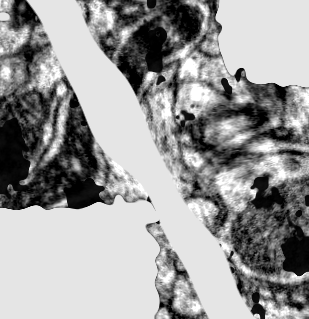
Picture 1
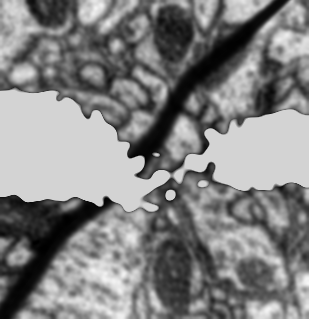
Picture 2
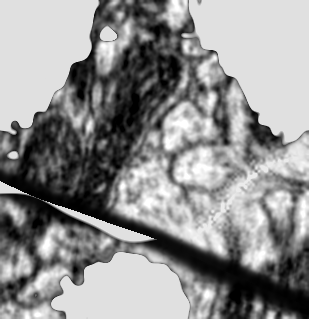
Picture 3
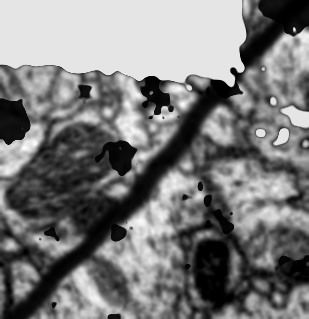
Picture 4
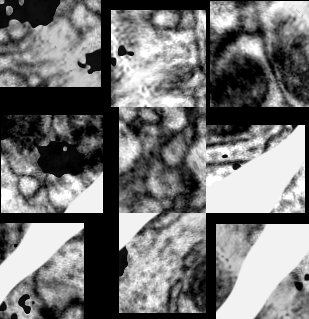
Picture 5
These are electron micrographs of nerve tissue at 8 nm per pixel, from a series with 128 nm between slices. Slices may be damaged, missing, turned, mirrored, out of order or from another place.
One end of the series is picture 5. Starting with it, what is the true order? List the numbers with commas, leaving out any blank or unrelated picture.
5, 2, 4, 3, 1

